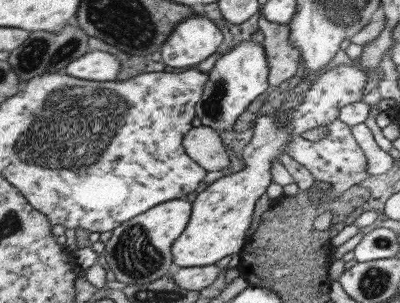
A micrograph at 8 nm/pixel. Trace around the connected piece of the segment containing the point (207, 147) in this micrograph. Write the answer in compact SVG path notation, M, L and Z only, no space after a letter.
M208 126L191 127L182 138L182 147L205 172L223 170L229 166L225 146L218 132Z

